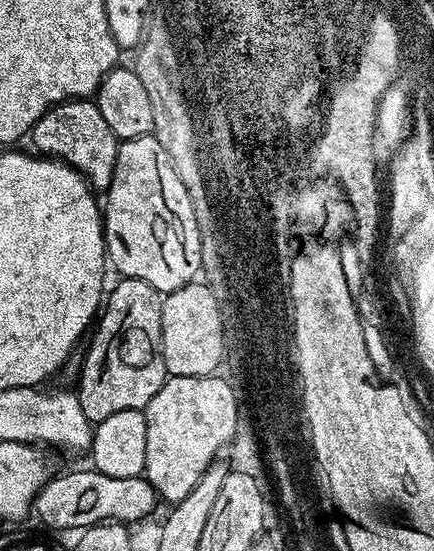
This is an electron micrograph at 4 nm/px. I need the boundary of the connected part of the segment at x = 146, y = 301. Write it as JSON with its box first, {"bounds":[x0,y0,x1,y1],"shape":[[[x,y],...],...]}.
{"bounds":[76,277,168,425],"shape":[[[125,277],[117,281],[119,283],[111,291],[109,288],[104,310],[96,323],[98,329],[82,363],[82,376],[76,388],[80,405],[94,425],[124,409],[142,411],[152,397],[160,393],[168,378],[160,325],[163,292],[148,285],[148,281]]]}

